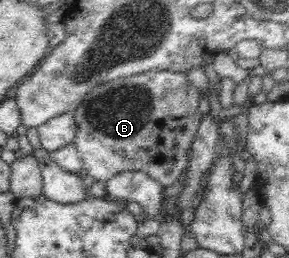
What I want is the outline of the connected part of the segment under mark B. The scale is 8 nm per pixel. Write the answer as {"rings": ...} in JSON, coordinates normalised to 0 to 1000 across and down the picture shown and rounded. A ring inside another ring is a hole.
{"rings":[[[519,271],[502,283],[478,283],[388,318],[370,318],[367,326],[346,326],[346,333],[318,341],[318,349],[291,372],[291,384],[280,388],[277,411],[249,434],[256,469],[263,469],[263,492],[270,492],[263,535],[256,535],[256,558],[263,558],[266,589],[284,612],[287,659],[339,705],[367,705],[412,667],[484,659],[512,674],[519,690],[540,694],[540,705],[567,725],[602,713],[602,705],[616,702],[623,674],[630,674],[637,659],[657,651],[657,612],[664,612],[661,566],[671,543],[678,543],[675,527],[685,519],[685,496],[699,457],[689,434],[692,372],[689,349],[678,345],[678,333],[661,326],[644,287],[595,275]]]}

